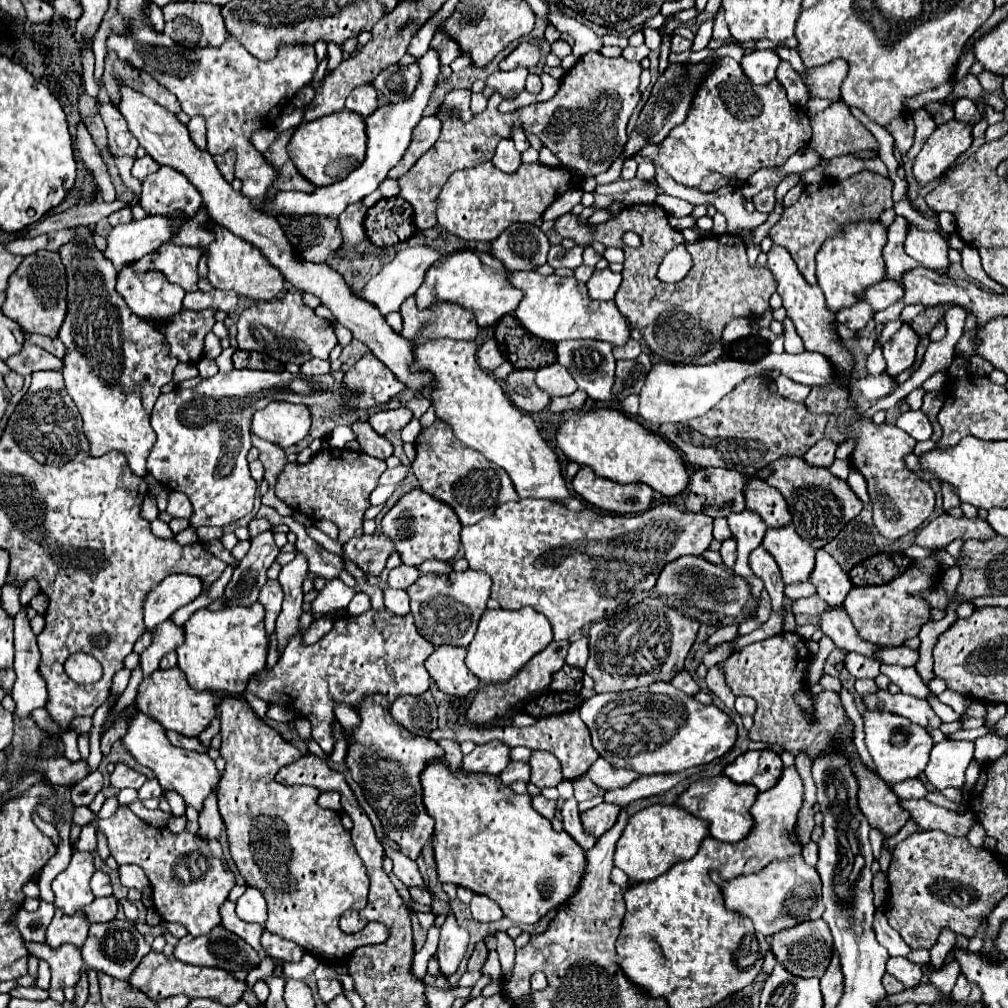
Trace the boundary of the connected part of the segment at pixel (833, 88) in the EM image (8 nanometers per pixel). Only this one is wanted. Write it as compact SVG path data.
M835 58L829 64L805 68L801 78L809 88L811 96L827 98L831 100L831 104L835 104L841 100L841 82L847 76L847 70L849 70L847 62L843 62L841 58Z

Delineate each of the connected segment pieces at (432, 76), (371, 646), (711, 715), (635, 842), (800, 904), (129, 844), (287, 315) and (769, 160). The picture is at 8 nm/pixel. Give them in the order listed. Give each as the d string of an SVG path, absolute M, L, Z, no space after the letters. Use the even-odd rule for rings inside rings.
M429 48L425 56L417 60L419 70L421 70L421 80L415 88L415 92L397 102L397 104L387 104L377 108L365 122L367 122L367 156L365 162L353 170L347 178L333 182L329 186L315 186L311 194L307 192L283 192L279 190L271 200L263 200L257 208L271 214L271 216L287 216L287 218L299 218L299 216L323 216L323 218L337 218L349 204L363 200L367 194L375 192L377 186L387 178L389 170L403 158L409 142L411 142L411 130L423 116L425 106L429 104L429 98L437 86L437 78L441 72L441 62L439 62L439 52Z
M369 610L363 616L343 616L319 642L305 644L303 634L311 628L311 620L311 612L305 612L299 618L299 634L289 638L273 668L251 678L247 692L267 704L293 706L295 712L311 722L313 740L327 754L335 748L333 722L337 722L337 702L357 708L363 698L373 694L383 694L389 702L393 702L399 694L419 696L429 690L429 672L423 662L435 648L415 630L411 614L399 618L387 610Z
M655 682L617 694L595 694L581 706L593 748L615 768L635 770L639 776L681 772L727 754L737 738L733 720L713 704L701 704L675 690L669 682Z
M653 804L631 816L623 836L617 842L615 866L621 868L633 882L649 882L665 874L673 864L689 860L697 854L701 840L709 834L705 820L695 818L693 814L677 808L673 804Z
M793 856L791 860L783 862L771 862L759 874L737 876L729 882L721 882L717 874L711 874L711 878L719 882L725 896L725 904L731 910L751 918L755 930L759 930L765 936L771 936L783 928L797 926L805 920L817 920L823 914L821 878L817 870L813 866L807 866L799 856Z
M119 806L119 810L113 816L97 820L95 826L97 826L97 830L101 830L107 836L111 856L117 860L119 866L137 864L143 868L143 872L147 874L151 888L153 888L155 910L159 912L159 916L165 922L183 924L187 928L187 932L191 932L193 936L207 934L215 926L221 924L219 906L227 900L231 888L235 886L235 874L227 868L223 848L217 840L203 840L203 838L191 834L189 830L173 834L169 828L155 828L155 826L147 824L145 820L141 820L139 816L135 816L127 806Z
M287 292L271 302L257 302L241 312L237 322L237 342L241 350L267 354L283 364L303 364L309 358L327 360L331 350L337 346L337 338L327 320L321 320L309 306L303 304L301 294Z
M721 58L717 66L711 70L711 74L707 74L705 82L701 84L687 120L681 126L675 126L661 144L649 144L636 155L651 158L675 182L683 186L699 188L701 192L715 192L719 190L721 184L729 184L733 188L743 186L747 178L761 168L783 166L787 158L803 150L809 144L809 140L811 140L809 116L805 114L803 108L789 104L787 94L777 80L771 80L765 86L755 86L743 74L739 62L735 62L733 58Z

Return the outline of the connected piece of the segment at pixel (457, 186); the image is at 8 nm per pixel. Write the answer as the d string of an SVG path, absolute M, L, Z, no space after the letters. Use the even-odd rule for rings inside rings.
M485 162L475 168L457 170L445 182L437 198L437 222L447 232L463 240L495 240L513 222L535 222L567 190L581 188L583 176L563 166L545 166L541 162L521 164L517 172L507 174Z

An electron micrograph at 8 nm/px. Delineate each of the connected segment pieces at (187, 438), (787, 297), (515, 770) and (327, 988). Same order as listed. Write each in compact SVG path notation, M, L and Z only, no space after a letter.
M231 370L229 374L217 372L213 378L205 378L193 390L175 388L169 394L161 394L155 402L151 414L151 428L157 440L147 458L147 470L165 488L183 492L193 504L191 526L227 526L253 510L257 482L249 474L247 452L251 450L251 418L257 410L265 408L273 400L297 402L305 406L325 406L325 404L349 404L351 398L359 398L359 390L349 390L343 382L337 382L333 374L319 376L299 376L291 372L267 372L267 370Z
M773 246L767 252L767 268L771 270L771 274L777 280L777 292L783 298L783 306L787 310L787 316L793 320L797 334L801 336L801 340L805 344L805 350L825 354L837 370L843 370L843 374L849 374L853 368L853 356L849 354L847 348L841 346L839 336L835 334L835 314L825 306L825 298L823 298L823 292L819 290L819 286L807 284L807 280L799 274L789 250L783 246Z
M509 762L507 768L497 774L497 778L505 784L505 786L511 786L513 782L529 782L529 764L527 762Z
M325 978L325 980L317 980L319 986L319 996L323 1002L331 1002L337 994L341 994L343 984L337 978Z

